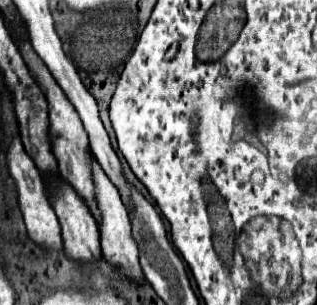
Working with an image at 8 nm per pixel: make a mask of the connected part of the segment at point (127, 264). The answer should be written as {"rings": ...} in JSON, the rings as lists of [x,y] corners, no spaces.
{"rings":[[[89,152],[89,164],[91,164],[91,174],[93,174],[93,186],[95,186],[95,202],[97,202],[97,208],[99,208],[99,214],[101,214],[101,224],[99,224],[99,232],[101,232],[101,250],[103,250],[103,256],[111,262],[111,264],[117,264],[125,270],[125,274],[133,280],[143,280],[143,272],[139,270],[139,260],[137,260],[137,246],[131,238],[131,224],[129,224],[129,218],[127,218],[127,208],[125,204],[121,202],[121,196],[119,196],[119,190],[115,190],[115,184],[109,180],[109,176],[103,172],[101,164],[97,162],[97,158]]]}

